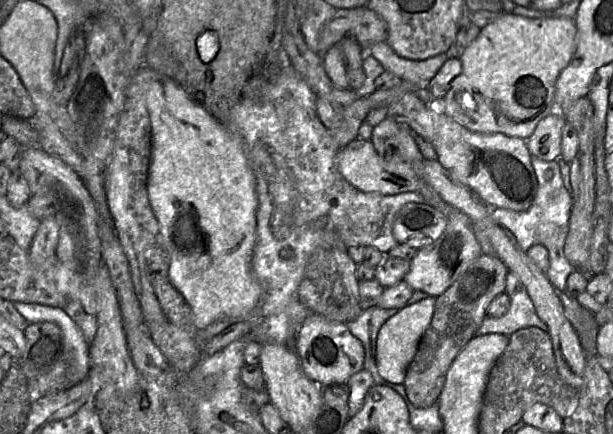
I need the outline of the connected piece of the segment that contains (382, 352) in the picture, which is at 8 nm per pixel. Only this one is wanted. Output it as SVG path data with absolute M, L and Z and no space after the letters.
M428 297L412 306L400 309L380 329L377 342L377 365L379 374L393 384L403 384L407 369L412 362L419 342L429 326L435 309L435 298Z

